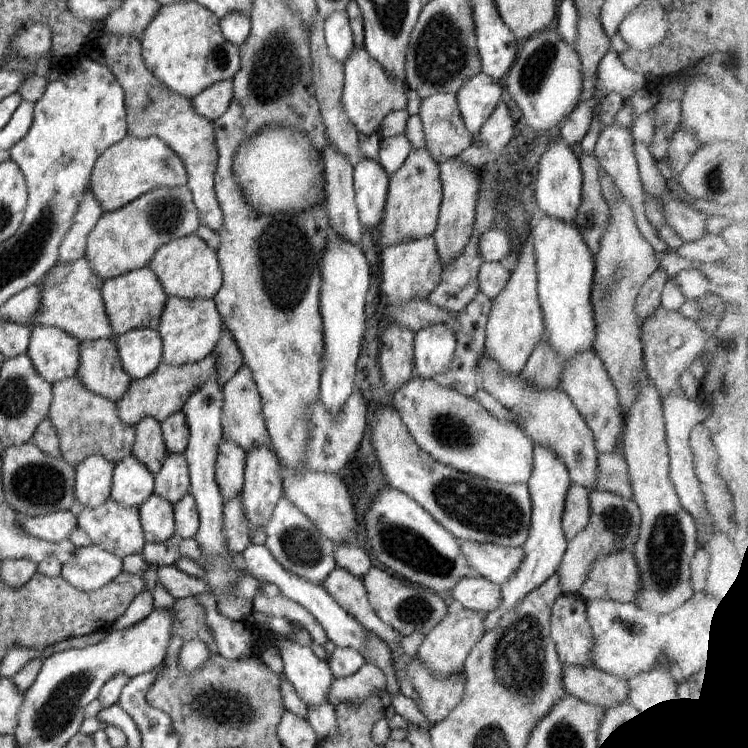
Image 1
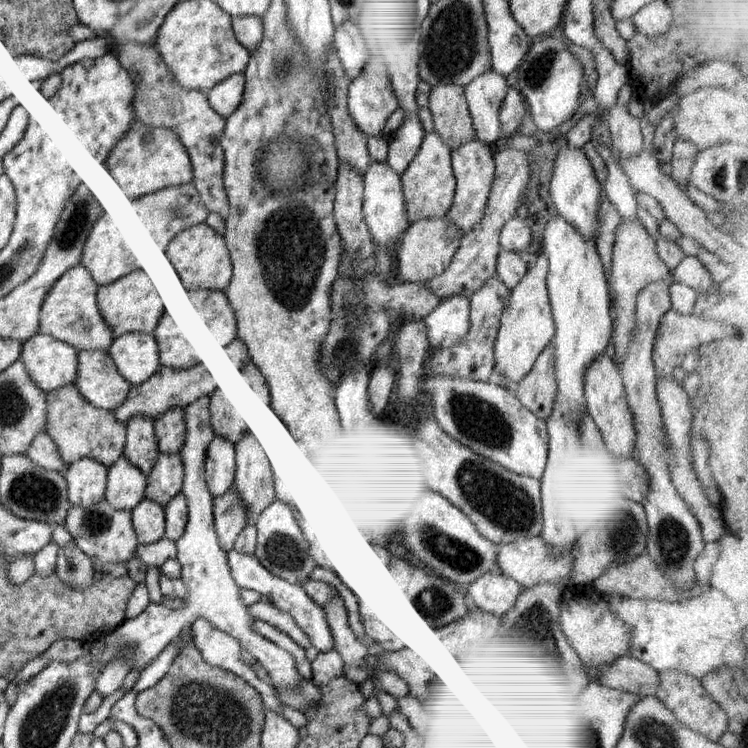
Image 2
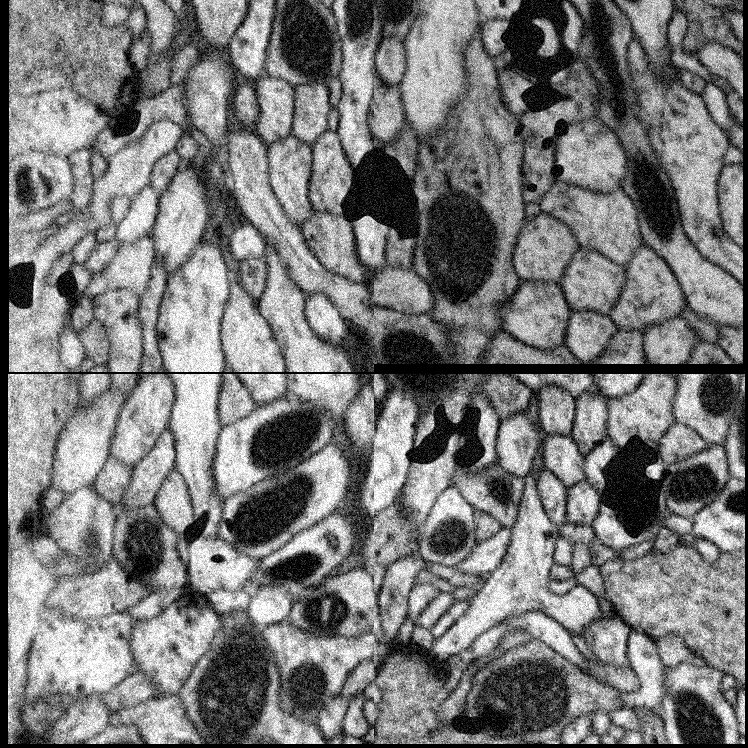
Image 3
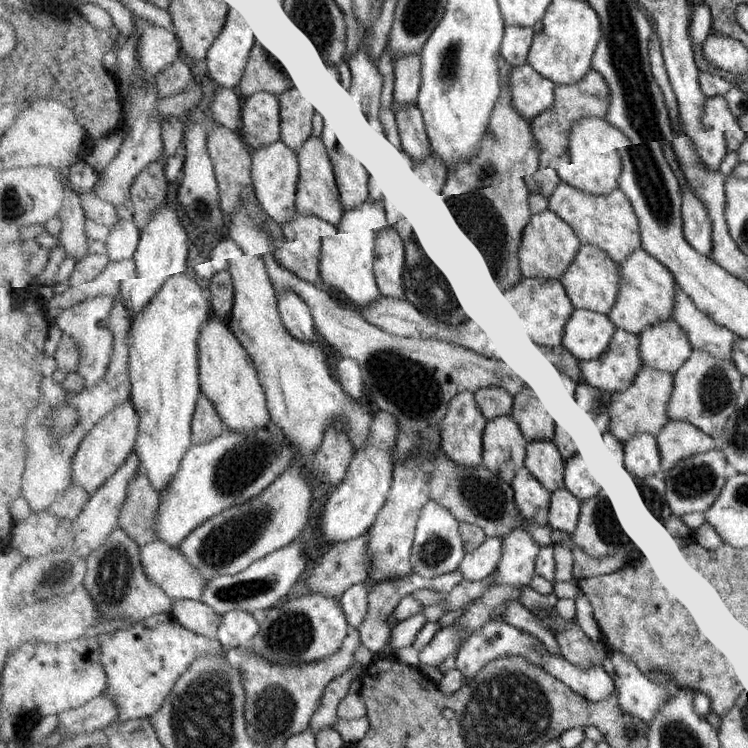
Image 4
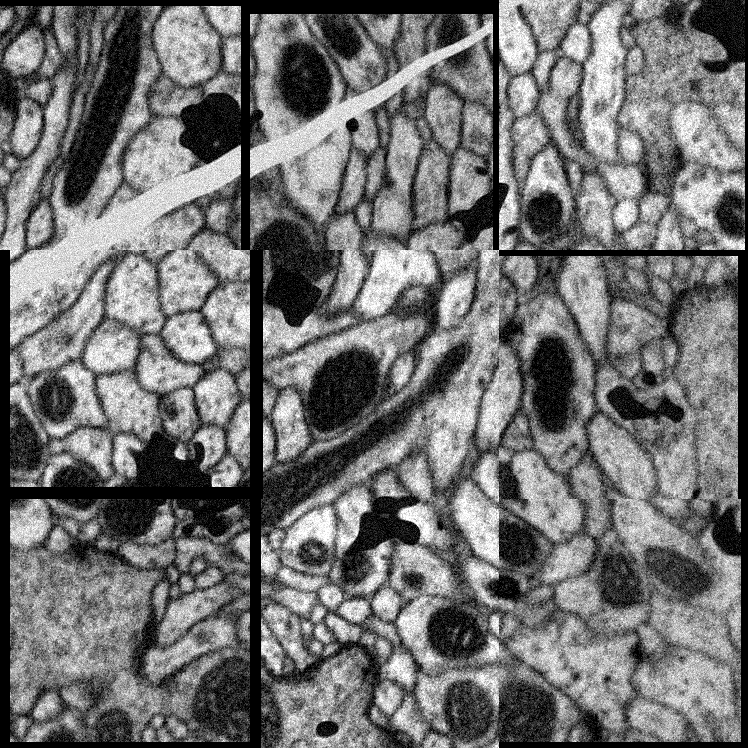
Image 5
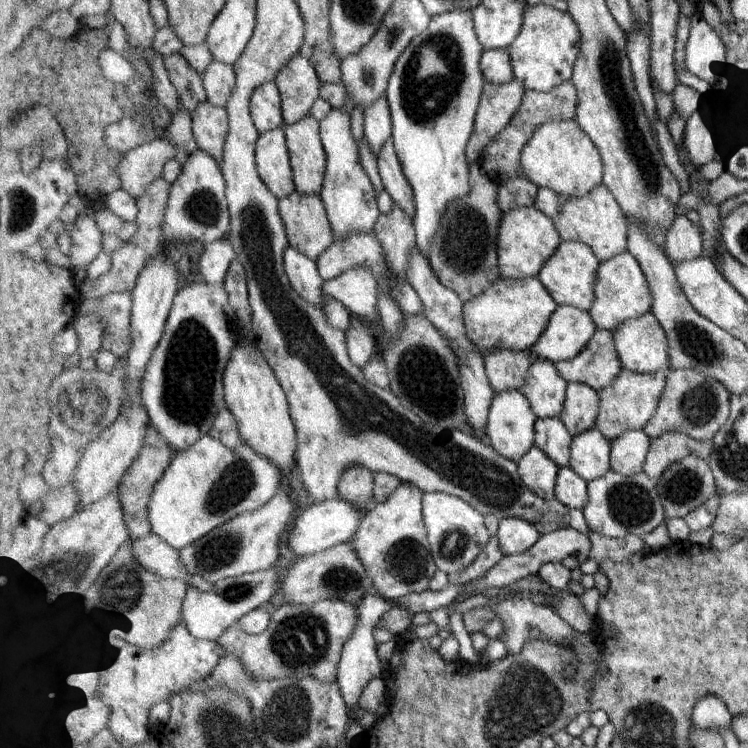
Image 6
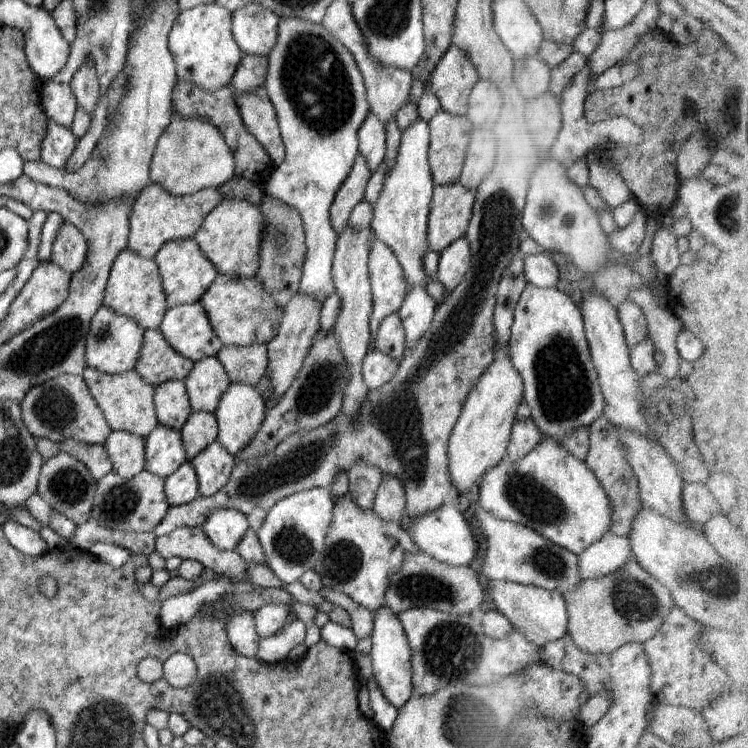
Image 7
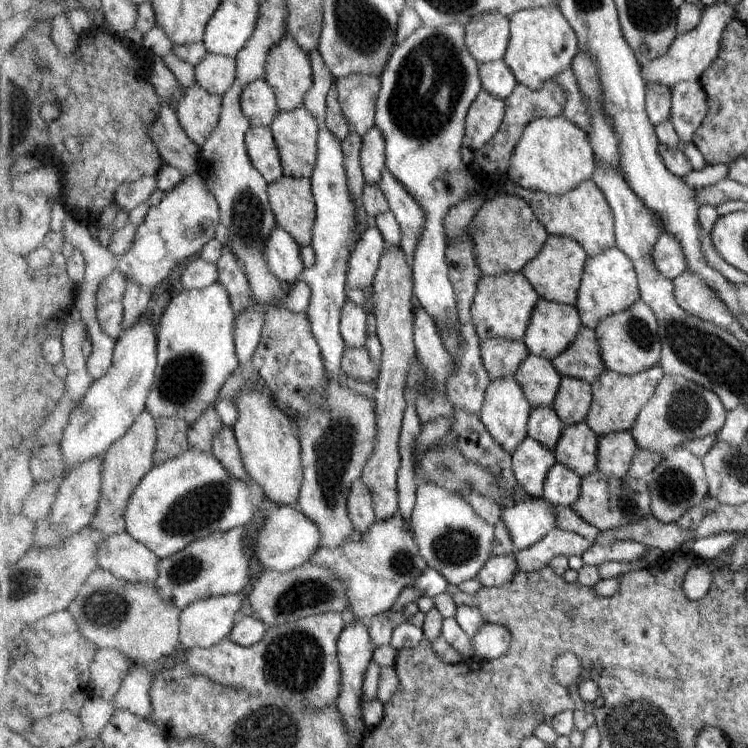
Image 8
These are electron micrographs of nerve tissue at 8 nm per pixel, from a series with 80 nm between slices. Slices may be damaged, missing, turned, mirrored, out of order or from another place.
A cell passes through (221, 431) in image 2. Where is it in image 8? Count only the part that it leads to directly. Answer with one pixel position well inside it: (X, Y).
(500, 359)

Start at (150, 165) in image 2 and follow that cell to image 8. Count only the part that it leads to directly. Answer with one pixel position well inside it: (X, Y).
(553, 155)

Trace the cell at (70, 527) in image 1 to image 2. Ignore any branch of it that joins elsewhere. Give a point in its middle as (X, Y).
(4, 533)

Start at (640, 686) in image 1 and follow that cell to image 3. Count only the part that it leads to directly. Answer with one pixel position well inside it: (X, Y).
(87, 717)

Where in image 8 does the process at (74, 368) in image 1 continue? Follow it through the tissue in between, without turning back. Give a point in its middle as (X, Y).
(629, 342)

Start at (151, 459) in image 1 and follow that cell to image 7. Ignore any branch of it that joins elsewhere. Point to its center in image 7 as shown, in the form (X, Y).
(173, 408)

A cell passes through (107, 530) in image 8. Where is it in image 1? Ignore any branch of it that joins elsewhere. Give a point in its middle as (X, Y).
(577, 504)

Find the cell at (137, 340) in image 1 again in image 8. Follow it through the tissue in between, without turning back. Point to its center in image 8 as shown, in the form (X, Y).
(553, 327)

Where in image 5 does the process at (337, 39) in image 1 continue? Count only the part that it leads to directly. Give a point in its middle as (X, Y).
(364, 130)

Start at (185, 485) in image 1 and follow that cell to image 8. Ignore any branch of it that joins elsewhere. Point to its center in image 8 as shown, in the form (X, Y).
(543, 426)

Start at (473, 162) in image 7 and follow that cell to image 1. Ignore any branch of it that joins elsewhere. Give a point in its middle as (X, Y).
(462, 186)

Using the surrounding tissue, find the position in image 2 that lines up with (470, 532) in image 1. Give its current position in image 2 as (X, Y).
(487, 519)

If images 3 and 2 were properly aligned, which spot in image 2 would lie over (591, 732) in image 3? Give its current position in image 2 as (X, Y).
(145, 742)

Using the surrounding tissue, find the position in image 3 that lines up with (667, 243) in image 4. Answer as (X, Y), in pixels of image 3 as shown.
(662, 238)

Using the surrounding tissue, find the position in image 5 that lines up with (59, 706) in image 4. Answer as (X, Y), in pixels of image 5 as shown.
(673, 705)

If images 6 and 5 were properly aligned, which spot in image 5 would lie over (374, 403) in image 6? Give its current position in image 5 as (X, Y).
(393, 414)

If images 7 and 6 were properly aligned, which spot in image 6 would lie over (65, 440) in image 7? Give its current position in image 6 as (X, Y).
(682, 440)

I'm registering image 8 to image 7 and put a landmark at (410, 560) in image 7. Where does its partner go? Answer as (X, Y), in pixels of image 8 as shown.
(337, 560)

